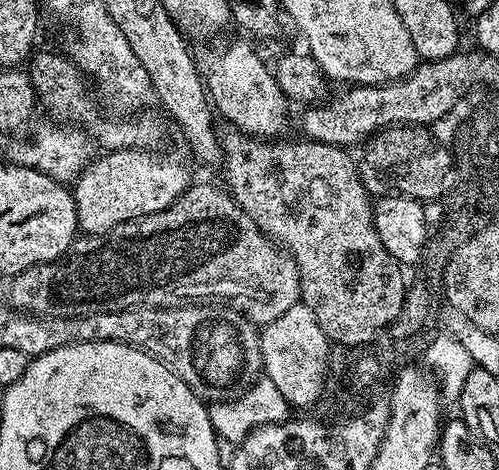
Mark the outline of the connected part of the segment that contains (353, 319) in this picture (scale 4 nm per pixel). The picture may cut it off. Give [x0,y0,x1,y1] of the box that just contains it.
[220,130,408,347]

